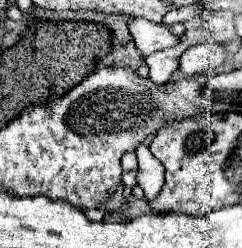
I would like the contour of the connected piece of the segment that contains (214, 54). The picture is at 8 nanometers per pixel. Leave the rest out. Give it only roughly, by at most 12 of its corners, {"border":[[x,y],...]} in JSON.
{"border":[[197,44],[179,58],[185,78],[219,68],[225,62],[221,44]]}

